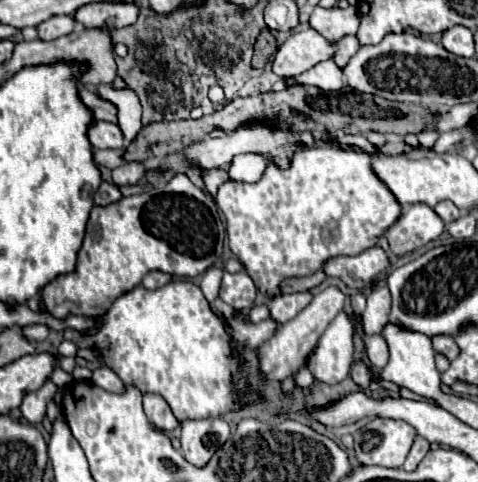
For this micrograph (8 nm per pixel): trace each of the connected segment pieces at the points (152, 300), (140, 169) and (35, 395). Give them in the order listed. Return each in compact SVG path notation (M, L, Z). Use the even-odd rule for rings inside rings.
M174 280L158 290L136 286L132 292L120 296L102 316L102 328L96 336L84 338L76 330L66 330L64 336L66 340L72 340L78 348L96 346L102 352L106 366L112 368L124 384L134 384L144 394L156 392L164 396L178 422L184 422L186 418L196 420L220 416L236 408L232 396L232 374L238 370L240 360L232 358L232 342L226 336L224 320L210 310L202 290L188 280Z
M126 162L126 164L112 170L112 180L116 186L138 184L146 176L148 170L150 168L146 166L146 162Z
M46 380L40 390L24 396L20 410L30 424L40 424L46 418L46 404L52 400L52 392L56 392L56 384L52 380Z

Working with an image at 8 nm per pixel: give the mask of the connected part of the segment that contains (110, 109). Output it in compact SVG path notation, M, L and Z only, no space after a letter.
M80 86L78 88L78 96L82 100L82 104L92 112L92 116L96 120L106 120L106 122L116 122L116 108L102 100L100 96L96 96L92 86Z

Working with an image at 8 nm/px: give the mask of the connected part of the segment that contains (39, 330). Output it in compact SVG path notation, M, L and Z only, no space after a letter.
M34 324L34 326L24 326L22 334L30 340L30 342L40 342L48 336L48 328L42 324Z

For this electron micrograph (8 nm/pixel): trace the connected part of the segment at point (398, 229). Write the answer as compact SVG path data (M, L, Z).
M414 204L408 206L394 226L388 228L388 244L396 256L404 256L432 240L436 240L444 232L444 222L430 206Z

